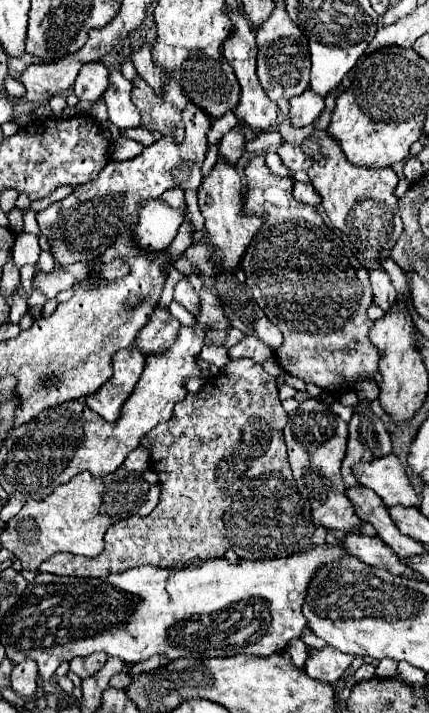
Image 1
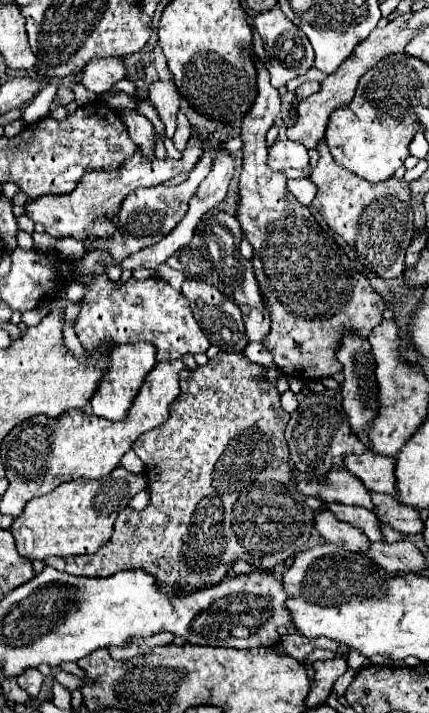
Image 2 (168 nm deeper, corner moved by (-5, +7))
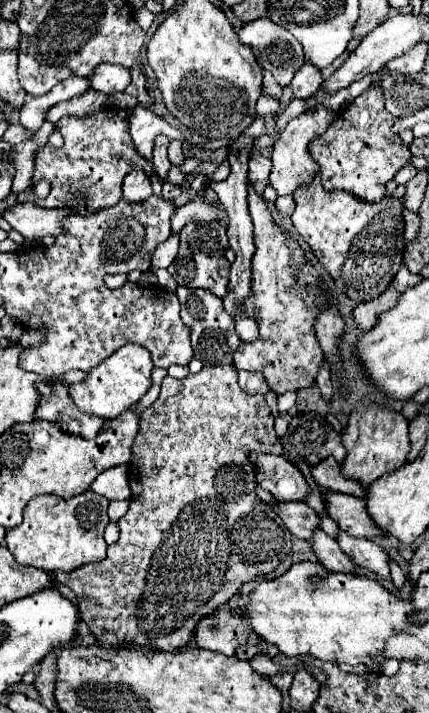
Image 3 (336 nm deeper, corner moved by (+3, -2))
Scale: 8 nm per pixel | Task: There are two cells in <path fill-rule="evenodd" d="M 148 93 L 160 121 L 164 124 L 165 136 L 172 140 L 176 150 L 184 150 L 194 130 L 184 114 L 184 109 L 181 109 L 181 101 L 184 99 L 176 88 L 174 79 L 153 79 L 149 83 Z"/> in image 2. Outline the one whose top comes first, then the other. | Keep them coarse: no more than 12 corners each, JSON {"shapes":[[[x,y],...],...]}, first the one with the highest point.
{"shapes":[[[171,77],[149,83],[165,136],[177,130],[183,96]],[[184,109],[177,112],[177,130],[171,139],[184,150],[194,131]]]}

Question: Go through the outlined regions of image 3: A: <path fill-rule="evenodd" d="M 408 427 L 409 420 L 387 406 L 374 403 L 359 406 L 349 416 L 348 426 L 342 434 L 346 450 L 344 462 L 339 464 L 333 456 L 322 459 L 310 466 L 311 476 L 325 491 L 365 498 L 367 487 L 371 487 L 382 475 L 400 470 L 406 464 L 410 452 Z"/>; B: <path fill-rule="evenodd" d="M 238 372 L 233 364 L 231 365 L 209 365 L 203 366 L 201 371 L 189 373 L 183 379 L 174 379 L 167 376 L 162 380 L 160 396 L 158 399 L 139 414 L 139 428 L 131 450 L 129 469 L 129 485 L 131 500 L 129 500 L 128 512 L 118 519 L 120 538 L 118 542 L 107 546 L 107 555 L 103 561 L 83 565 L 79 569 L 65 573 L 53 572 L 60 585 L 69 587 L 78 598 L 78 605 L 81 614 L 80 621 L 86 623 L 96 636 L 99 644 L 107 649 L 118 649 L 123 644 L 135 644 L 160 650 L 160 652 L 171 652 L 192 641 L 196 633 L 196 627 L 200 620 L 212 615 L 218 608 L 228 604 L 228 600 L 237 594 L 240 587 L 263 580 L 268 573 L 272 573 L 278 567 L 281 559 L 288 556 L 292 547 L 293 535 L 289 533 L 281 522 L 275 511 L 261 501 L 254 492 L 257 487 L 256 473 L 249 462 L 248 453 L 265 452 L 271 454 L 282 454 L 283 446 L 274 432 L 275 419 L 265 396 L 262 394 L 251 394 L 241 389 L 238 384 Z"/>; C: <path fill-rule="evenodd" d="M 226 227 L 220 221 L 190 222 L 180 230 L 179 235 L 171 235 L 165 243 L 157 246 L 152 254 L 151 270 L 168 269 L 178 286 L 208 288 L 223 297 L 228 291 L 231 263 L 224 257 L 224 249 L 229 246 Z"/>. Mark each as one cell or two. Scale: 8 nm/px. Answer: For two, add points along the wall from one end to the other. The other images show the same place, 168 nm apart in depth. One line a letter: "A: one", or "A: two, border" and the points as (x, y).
A: two, border (340, 464), (339, 471), (343, 476), (357, 481), (366, 488)
B: one
C: two, border (179, 235), (176, 254), (167, 268)

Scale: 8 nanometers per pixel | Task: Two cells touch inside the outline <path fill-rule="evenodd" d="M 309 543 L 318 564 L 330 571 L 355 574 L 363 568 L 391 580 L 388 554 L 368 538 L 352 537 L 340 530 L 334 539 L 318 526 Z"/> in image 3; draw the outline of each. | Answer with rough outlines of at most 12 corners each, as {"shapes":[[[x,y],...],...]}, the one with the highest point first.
{"shapes":[[[320,526],[309,543],[318,564],[352,574],[359,567]],[[339,531],[340,550],[359,568],[391,580],[389,557],[368,538]]]}

